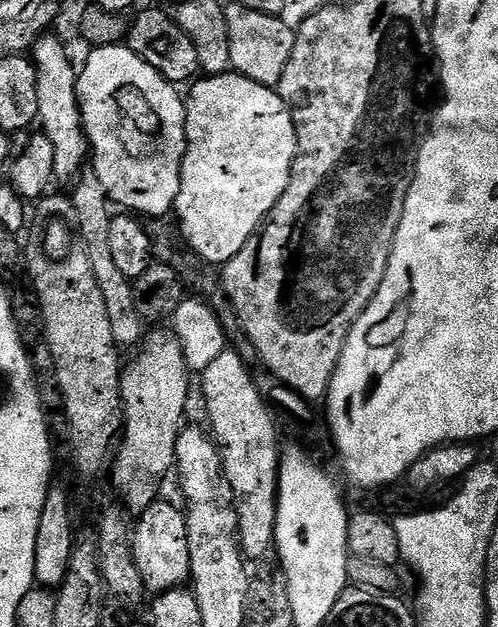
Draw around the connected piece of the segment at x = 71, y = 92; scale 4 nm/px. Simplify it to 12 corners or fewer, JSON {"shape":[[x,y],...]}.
{"shape":[[66,46],[32,47],[38,122],[53,177],[77,179],[88,158],[76,70]]}

